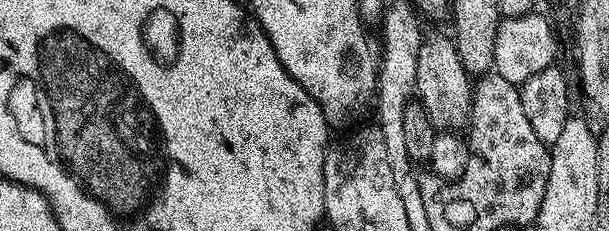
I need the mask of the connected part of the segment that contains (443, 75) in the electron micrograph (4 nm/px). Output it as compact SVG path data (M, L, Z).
M449 35L423 39L416 58L414 83L420 106L428 114L436 130L462 130L470 123L470 107L474 101L472 78L460 62L460 54Z

